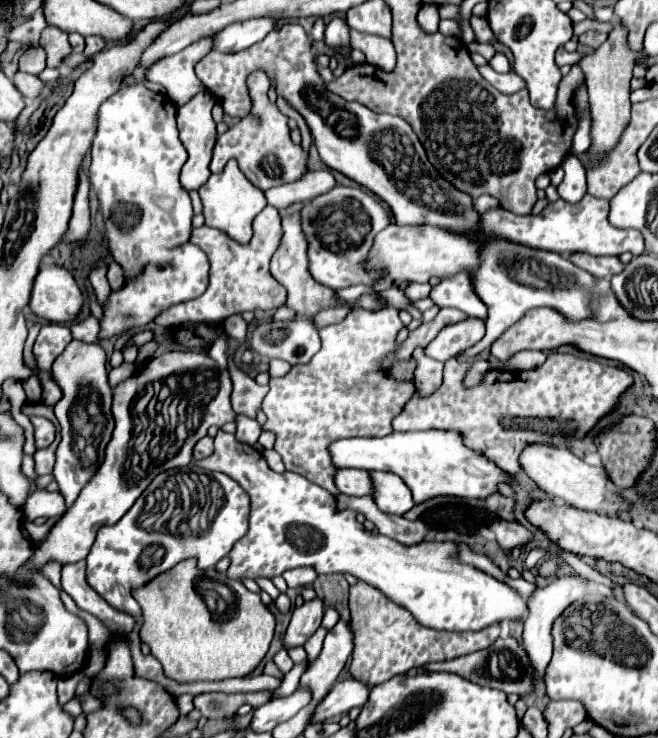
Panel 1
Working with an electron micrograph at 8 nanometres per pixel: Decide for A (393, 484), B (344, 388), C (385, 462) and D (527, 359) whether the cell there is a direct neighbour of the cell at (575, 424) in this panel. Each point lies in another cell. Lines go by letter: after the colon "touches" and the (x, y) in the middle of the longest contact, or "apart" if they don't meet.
A: apart
B: touches (401, 410)
C: touches (463, 443)
D: touches (528, 369)

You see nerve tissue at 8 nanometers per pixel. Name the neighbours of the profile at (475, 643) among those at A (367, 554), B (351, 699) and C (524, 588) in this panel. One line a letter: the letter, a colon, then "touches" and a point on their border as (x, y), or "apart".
A: touches (416, 617)
B: touches (361, 681)
C: apart

